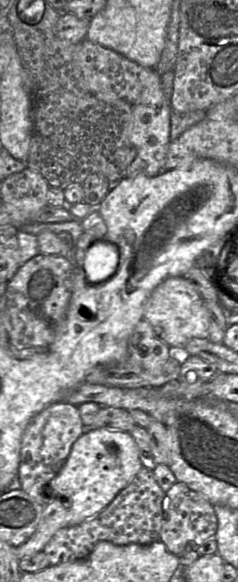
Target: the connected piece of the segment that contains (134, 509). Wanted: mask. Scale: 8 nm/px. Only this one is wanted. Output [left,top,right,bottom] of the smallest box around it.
[43,466,165,566]

